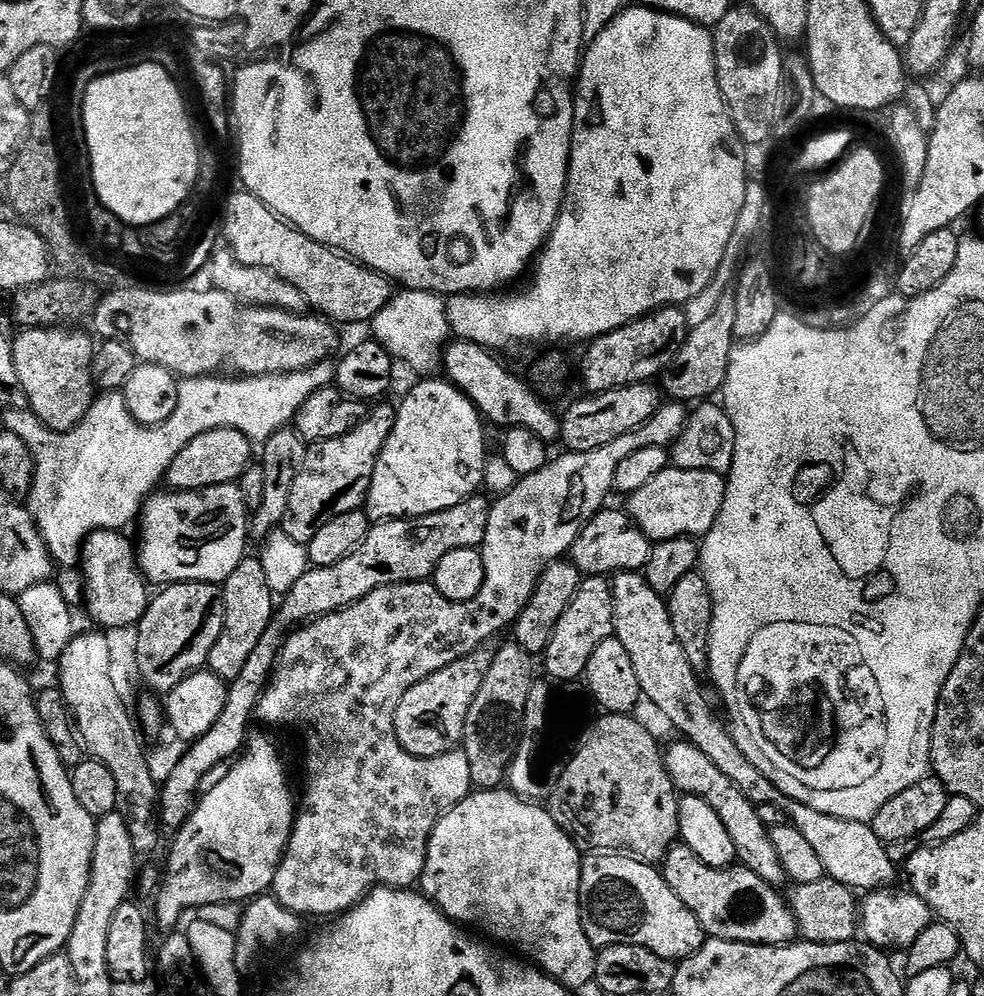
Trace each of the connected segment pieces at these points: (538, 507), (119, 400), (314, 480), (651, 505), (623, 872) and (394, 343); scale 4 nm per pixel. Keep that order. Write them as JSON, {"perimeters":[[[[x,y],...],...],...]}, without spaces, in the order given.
{"perimeters":[[[[664,402],[647,422],[638,426],[630,434],[622,434],[622,438],[614,438],[614,442],[606,442],[606,446],[598,446],[598,450],[589,452],[565,451],[564,456],[549,459],[542,470],[534,470],[534,474],[519,477],[509,492],[501,494],[497,500],[491,501],[488,510],[488,521],[486,522],[486,534],[482,551],[484,553],[484,581],[482,590],[470,598],[470,602],[450,602],[438,594],[431,583],[419,580],[413,584],[391,584],[382,586],[358,602],[346,606],[337,612],[331,612],[329,616],[319,617],[303,626],[297,627],[288,633],[285,641],[280,646],[280,653],[276,655],[276,664],[272,668],[272,677],[268,679],[268,685],[260,695],[260,701],[256,703],[254,713],[257,721],[264,724],[277,724],[280,728],[301,728],[304,731],[304,752],[308,757],[304,760],[304,797],[299,797],[296,821],[292,823],[292,833],[288,839],[288,845],[284,851],[282,862],[274,874],[274,882],[270,889],[271,895],[276,897],[279,904],[286,910],[295,912],[301,918],[307,916],[328,916],[324,918],[335,918],[342,912],[347,912],[356,904],[359,904],[365,896],[374,888],[407,888],[411,889],[417,883],[426,864],[426,850],[430,842],[430,834],[434,826],[439,822],[444,813],[449,812],[455,804],[461,804],[473,791],[474,785],[470,778],[470,762],[466,762],[466,754],[462,750],[453,750],[435,756],[434,758],[418,758],[410,754],[398,742],[394,730],[394,714],[398,710],[398,702],[410,686],[422,682],[422,678],[430,678],[438,670],[450,666],[458,658],[470,654],[475,648],[487,645],[491,636],[499,634],[503,628],[511,629],[520,617],[520,611],[525,608],[536,589],[536,583],[540,575],[554,561],[567,557],[574,546],[574,538],[599,512],[609,503],[608,492],[613,491],[614,470],[618,470],[618,462],[622,458],[630,458],[634,450],[642,450],[646,446],[658,446],[668,448],[676,440],[678,434],[684,429],[688,421],[689,409],[680,402]]],[[[331,359],[323,360],[313,368],[301,372],[283,372],[273,376],[246,376],[243,378],[221,378],[214,376],[189,376],[180,380],[178,406],[166,422],[153,428],[146,428],[136,421],[124,401],[123,391],[105,392],[92,401],[90,410],[78,426],[68,432],[52,432],[30,410],[10,408],[3,413],[3,427],[18,434],[30,450],[36,468],[32,472],[32,489],[26,501],[36,528],[44,540],[47,555],[57,560],[60,568],[74,568],[79,565],[80,551],[84,539],[98,530],[124,530],[127,524],[139,517],[144,501],[157,491],[156,483],[163,481],[176,455],[198,434],[215,428],[233,428],[253,442],[265,442],[276,431],[291,425],[298,410],[310,394],[329,387],[336,378],[336,365]]],[[[377,403],[373,407],[377,408],[373,412],[371,409],[370,415],[361,420],[357,428],[307,449],[305,460],[290,486],[289,506],[282,523],[282,531],[290,534],[294,542],[307,546],[310,538],[314,538],[330,518],[359,512],[365,507],[376,464],[396,421],[396,408],[384,403]]],[[[670,466],[666,470],[662,470],[662,474],[657,474],[650,482],[646,482],[640,490],[634,490],[630,493],[627,497],[626,511],[632,517],[633,524],[641,528],[648,535],[649,540],[653,542],[673,540],[679,536],[703,538],[708,535],[722,510],[725,483],[725,477],[719,472],[682,470]]],[[[588,854],[580,862],[580,917],[586,930],[586,938],[597,949],[611,944],[633,944],[642,946],[654,954],[673,962],[685,960],[704,945],[706,933],[698,918],[670,890],[659,871],[651,863],[638,860],[631,854]]],[[[404,288],[397,291],[391,298],[390,302],[386,302],[386,306],[382,306],[382,310],[378,310],[378,314],[370,321],[371,339],[380,344],[388,353],[392,355],[393,361],[405,364],[412,372],[424,372],[420,374],[432,374],[432,372],[441,367],[441,352],[445,344],[449,343],[450,333],[448,330],[448,319],[446,318],[446,300],[438,292],[427,292],[426,290],[414,290],[413,288]]]]}

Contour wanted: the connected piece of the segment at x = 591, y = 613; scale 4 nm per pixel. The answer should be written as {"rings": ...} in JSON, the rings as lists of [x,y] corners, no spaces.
{"rings":[[[584,576],[578,586],[578,594],[574,594],[570,606],[566,606],[566,614],[558,618],[558,626],[554,626],[554,634],[542,653],[545,670],[556,680],[579,681],[598,642],[606,642],[606,638],[613,635],[613,614],[611,583],[602,576]]]}

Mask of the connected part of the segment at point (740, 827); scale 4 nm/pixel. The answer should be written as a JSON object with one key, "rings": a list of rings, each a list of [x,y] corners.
{"rings":[[[683,738],[677,741],[677,744],[670,745],[664,752],[664,765],[674,786],[681,793],[710,802],[710,806],[714,806],[714,814],[722,818],[726,831],[734,841],[737,861],[754,874],[758,874],[758,878],[762,878],[762,882],[766,882],[770,887],[783,889],[786,877],[782,862],[778,862],[778,854],[774,854],[772,833],[769,825],[765,824],[760,816],[760,808],[751,804],[746,794],[742,794],[742,790],[738,790],[738,786],[734,786],[734,782],[730,782],[730,778],[726,778],[726,774],[722,774],[722,770],[718,770],[718,766],[714,766],[714,762],[710,762],[710,758],[702,754],[702,750],[698,750],[698,746],[689,744]]]}

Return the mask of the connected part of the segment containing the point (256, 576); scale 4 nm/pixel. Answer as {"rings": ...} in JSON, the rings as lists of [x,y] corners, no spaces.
{"rings":[[[259,558],[244,559],[238,570],[234,570],[234,574],[230,574],[230,578],[224,580],[222,595],[224,597],[222,634],[218,642],[214,642],[214,650],[210,650],[206,668],[218,678],[230,682],[238,678],[238,674],[242,674],[250,654],[254,654],[254,646],[258,646],[262,634],[266,634],[274,615],[274,593],[270,590],[270,584],[266,582],[266,570],[262,570]]]}

